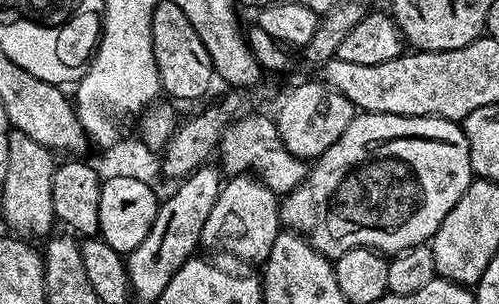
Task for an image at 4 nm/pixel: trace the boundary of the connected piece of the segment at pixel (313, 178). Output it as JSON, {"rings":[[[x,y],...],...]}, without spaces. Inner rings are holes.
{"rings":[[[358,112],[347,127],[347,131],[343,131],[343,135],[339,135],[339,139],[335,139],[335,143],[331,143],[331,147],[327,147],[327,151],[323,151],[323,155],[312,162],[305,176],[305,182],[280,198],[281,224],[286,230],[301,234],[310,245],[314,245],[324,257],[330,259],[336,259],[339,255],[356,249],[374,249],[376,253],[396,255],[417,245],[432,242],[439,223],[447,219],[447,211],[451,211],[451,207],[459,203],[463,191],[467,191],[467,187],[474,179],[469,144],[465,138],[465,130],[458,122],[448,121],[446,117],[404,117]]]}

